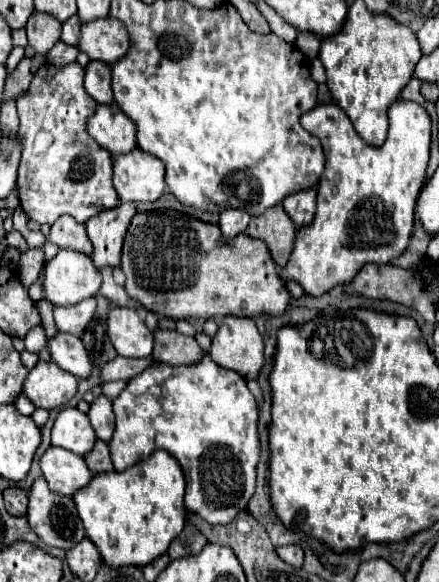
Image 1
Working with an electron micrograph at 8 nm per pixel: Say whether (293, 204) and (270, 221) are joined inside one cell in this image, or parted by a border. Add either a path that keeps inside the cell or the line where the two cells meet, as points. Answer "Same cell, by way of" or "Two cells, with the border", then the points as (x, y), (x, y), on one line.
Two cells, with the border (282, 204), (284, 211), (286, 211), (288, 217), (290, 217), (290, 219), (294, 222), (294, 225), (296, 226), (297, 230)

